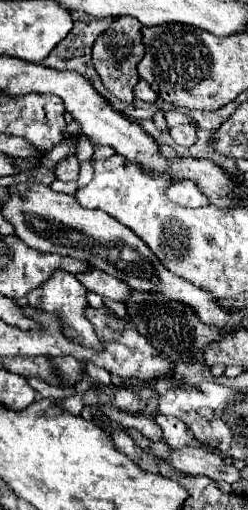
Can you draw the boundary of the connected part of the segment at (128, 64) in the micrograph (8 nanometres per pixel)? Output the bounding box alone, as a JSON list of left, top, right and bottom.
[92,17,144,103]

